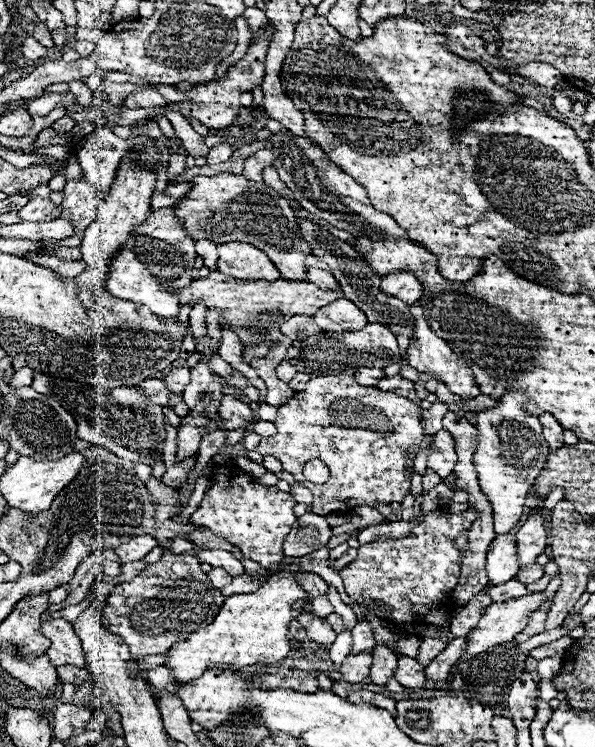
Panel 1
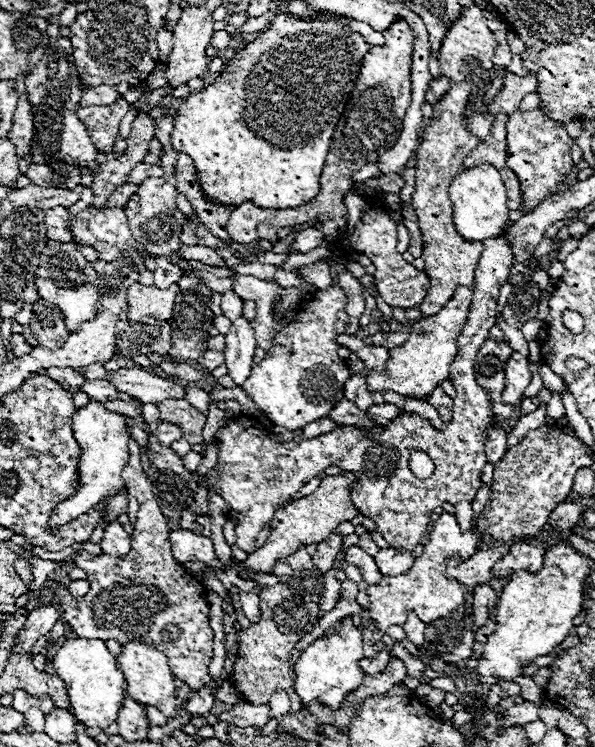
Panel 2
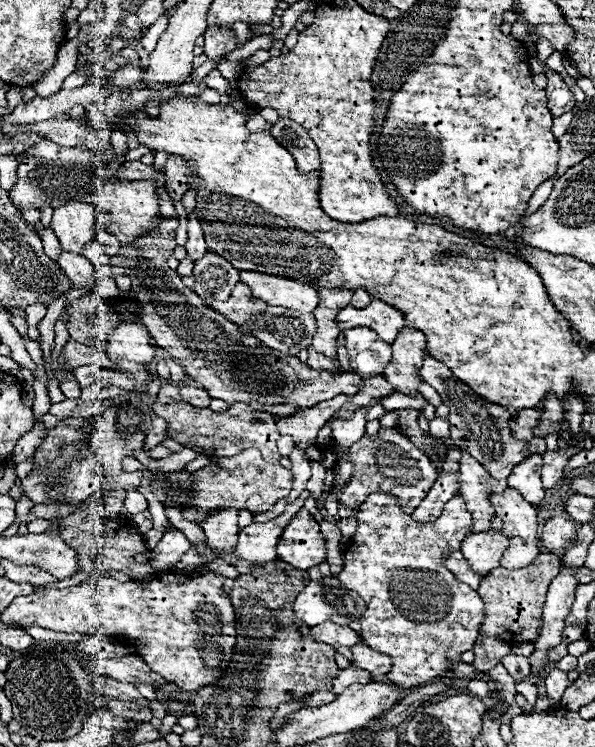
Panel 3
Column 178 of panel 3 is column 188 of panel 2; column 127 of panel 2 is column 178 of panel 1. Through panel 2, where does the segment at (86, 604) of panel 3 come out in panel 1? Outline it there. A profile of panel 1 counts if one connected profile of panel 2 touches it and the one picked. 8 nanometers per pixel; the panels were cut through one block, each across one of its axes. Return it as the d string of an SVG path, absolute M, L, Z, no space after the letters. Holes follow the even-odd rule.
M172 456L172 458L164 458L164 464L166 464L166 474L162 476L162 482L174 490L180 490L184 480L188 478L190 468L194 466L194 458L186 460L184 464L174 464L174 456ZM164 552L164 556L158 562L148 564L130 582L118 584L110 592L106 608L102 610L102 624L104 624L104 628L108 628L110 632L122 636L128 642L130 652L132 652L134 658L164 654L174 644L184 642L188 638L188 634L192 634L194 630L210 624L210 620L214 620L214 616L220 612L222 600L224 600L224 596L220 594L218 588L214 588L208 582L208 576L200 570L200 562L198 562L198 558L194 554Z

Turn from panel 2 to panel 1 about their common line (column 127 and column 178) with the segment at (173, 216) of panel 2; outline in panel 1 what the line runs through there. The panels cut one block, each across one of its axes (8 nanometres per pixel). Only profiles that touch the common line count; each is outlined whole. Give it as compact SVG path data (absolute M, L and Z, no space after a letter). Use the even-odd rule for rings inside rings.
M230 172L196 176L192 180L192 192L178 202L174 210L182 216L182 224L186 224L186 230L194 240L210 238L218 244L224 244L226 240L246 240L256 248L262 248L288 280L308 280L304 256L310 254L310 246L302 244L298 220L288 202L274 188Z

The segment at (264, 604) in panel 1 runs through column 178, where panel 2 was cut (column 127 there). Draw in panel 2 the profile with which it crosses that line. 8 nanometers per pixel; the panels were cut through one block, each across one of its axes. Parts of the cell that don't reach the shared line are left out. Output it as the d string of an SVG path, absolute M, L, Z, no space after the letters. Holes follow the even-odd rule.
M128 642L122 646L122 652L116 656L116 664L124 672L124 678L128 680L128 694L140 702L156 706L164 716L176 718L176 690L174 690L174 674L168 666L166 654L162 654L156 648L150 648L140 642Z

